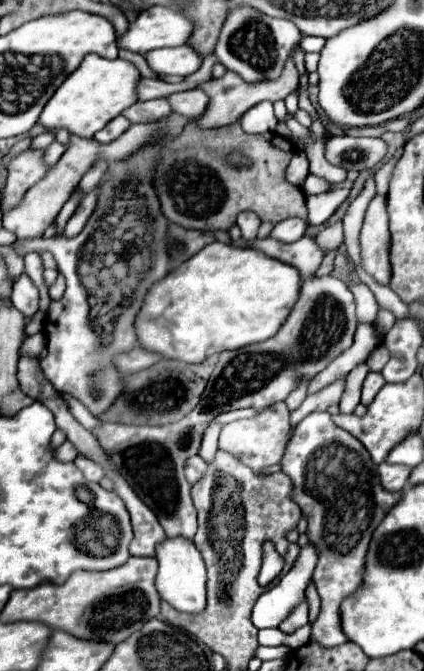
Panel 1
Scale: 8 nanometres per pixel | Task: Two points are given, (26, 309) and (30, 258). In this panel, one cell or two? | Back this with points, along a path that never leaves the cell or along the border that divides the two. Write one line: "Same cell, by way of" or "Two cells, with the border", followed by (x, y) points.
Two cells, with the border (25, 274), (27, 274), (31, 278), (33, 285), (35, 285), (35, 287), (38, 289), (40, 299), (39, 310)

